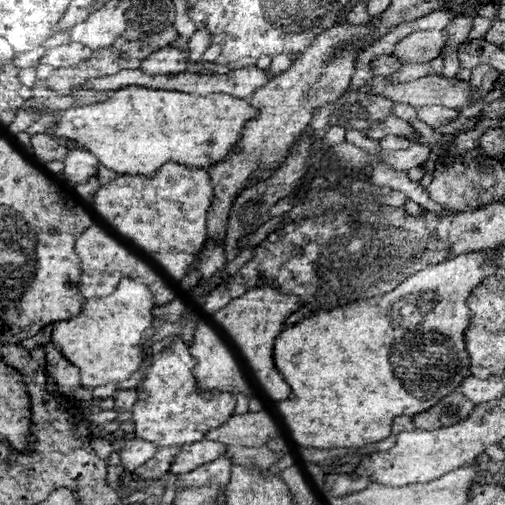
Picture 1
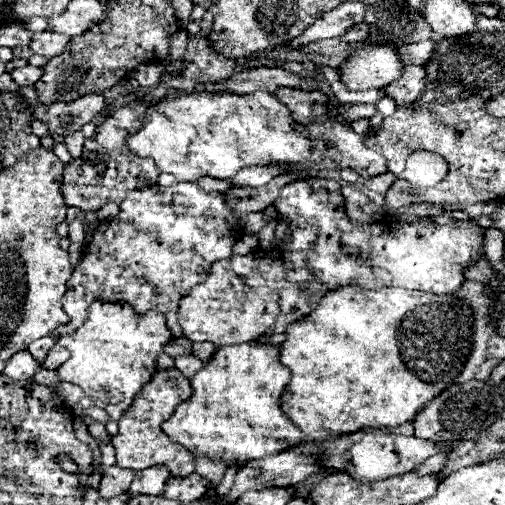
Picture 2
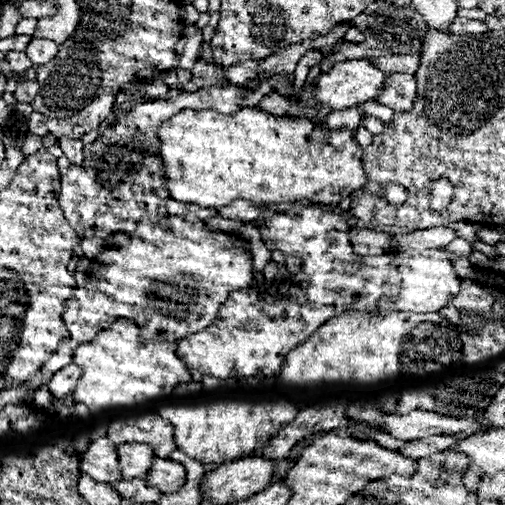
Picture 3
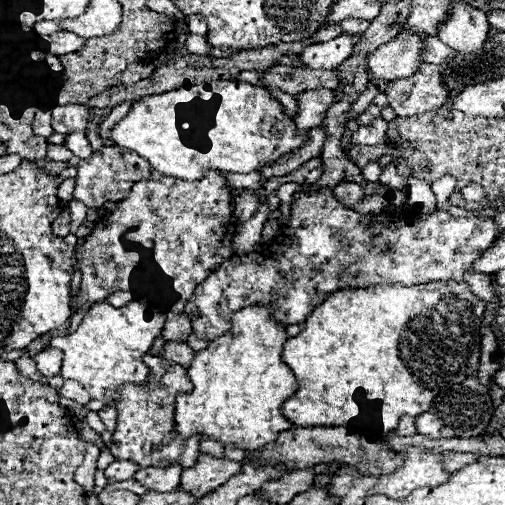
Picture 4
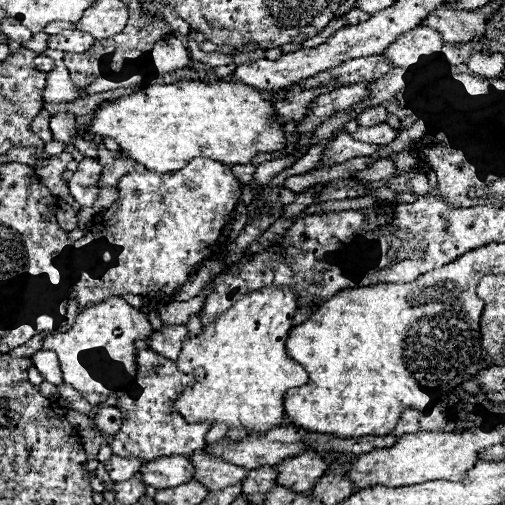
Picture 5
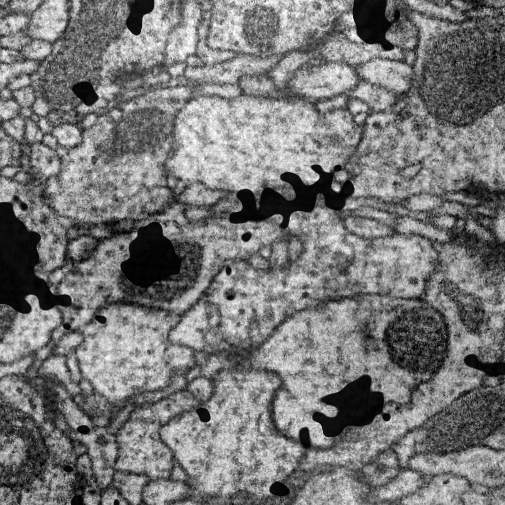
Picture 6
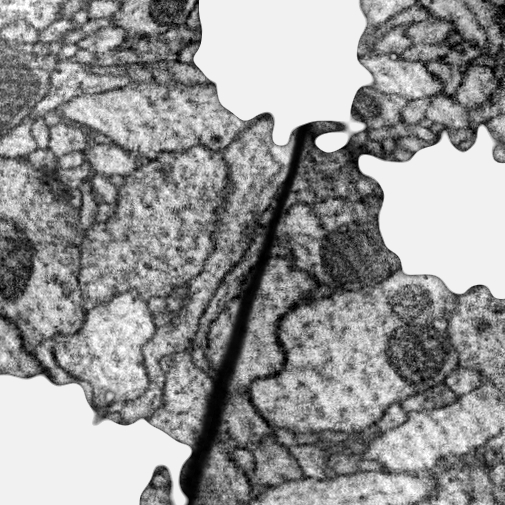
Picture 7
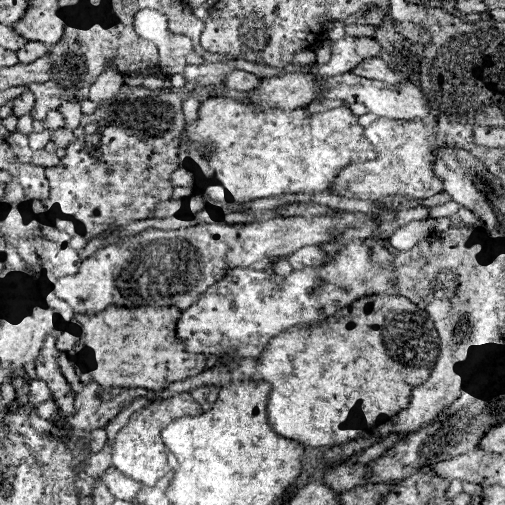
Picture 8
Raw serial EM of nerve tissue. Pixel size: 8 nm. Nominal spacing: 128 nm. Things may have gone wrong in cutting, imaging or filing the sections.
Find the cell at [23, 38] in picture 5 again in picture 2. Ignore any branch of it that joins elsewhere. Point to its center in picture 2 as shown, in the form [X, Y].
[13, 35]

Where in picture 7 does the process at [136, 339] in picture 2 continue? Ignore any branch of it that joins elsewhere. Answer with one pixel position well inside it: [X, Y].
[107, 354]

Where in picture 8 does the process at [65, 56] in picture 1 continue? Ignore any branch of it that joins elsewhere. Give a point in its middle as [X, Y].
[29, 54]

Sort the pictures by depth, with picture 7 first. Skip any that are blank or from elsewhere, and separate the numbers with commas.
7, 1, 5, 4, 2, 3, 6, 8

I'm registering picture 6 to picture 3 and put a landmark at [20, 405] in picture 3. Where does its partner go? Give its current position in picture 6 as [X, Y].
[13, 374]

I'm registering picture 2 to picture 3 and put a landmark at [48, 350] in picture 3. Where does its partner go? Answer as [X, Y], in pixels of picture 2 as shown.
[43, 330]

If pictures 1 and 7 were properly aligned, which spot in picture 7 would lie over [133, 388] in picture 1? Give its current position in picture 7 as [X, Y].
[142, 405]

